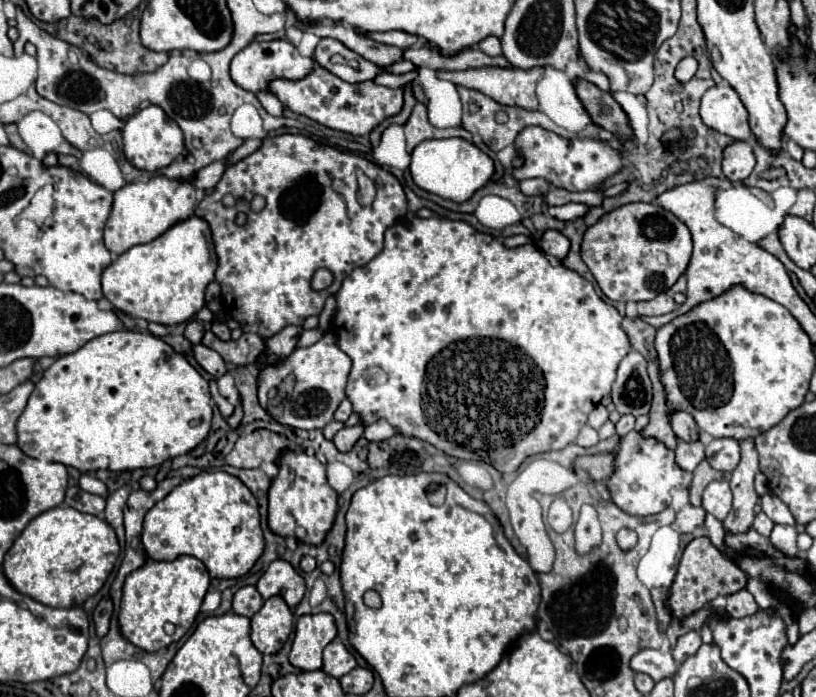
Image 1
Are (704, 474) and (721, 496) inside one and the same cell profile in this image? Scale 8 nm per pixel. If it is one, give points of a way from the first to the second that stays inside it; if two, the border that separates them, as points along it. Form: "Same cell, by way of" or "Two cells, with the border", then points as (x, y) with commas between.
Two cells, with the border (702, 506), (702, 495), (705, 491), (705, 488), (711, 482), (722, 480), (726, 477)

